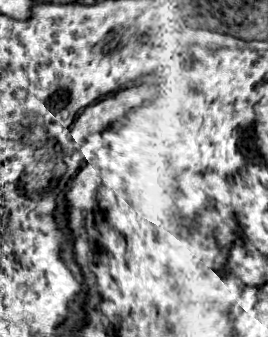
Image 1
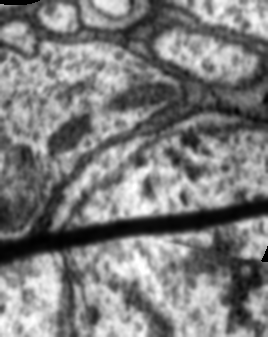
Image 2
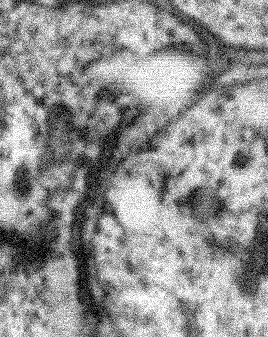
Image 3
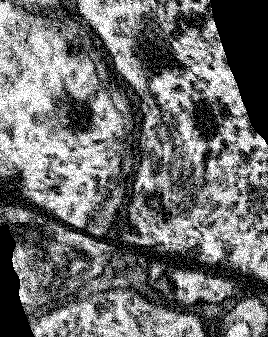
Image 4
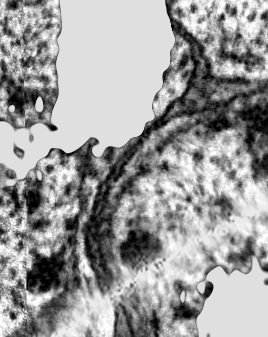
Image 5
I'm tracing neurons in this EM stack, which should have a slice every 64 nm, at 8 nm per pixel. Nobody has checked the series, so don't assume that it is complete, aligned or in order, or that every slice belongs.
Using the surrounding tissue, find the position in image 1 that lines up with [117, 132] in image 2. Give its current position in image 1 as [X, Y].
[115, 85]

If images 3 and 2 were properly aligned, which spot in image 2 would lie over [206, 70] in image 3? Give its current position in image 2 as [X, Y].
[168, 113]

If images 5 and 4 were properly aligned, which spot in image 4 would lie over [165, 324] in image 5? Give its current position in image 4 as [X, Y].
[19, 29]

